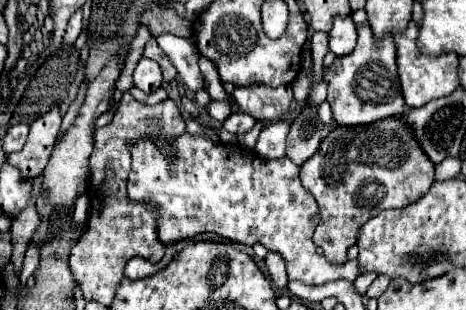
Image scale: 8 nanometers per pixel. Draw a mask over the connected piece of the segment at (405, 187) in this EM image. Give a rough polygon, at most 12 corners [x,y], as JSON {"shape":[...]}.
{"shape":[[402,124],[336,126],[300,166],[314,244],[344,264],[380,210],[428,192]]}

